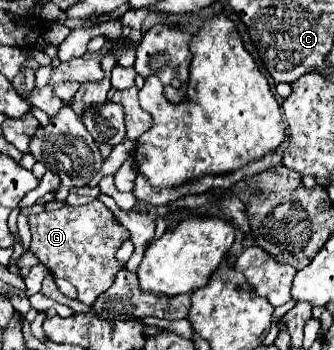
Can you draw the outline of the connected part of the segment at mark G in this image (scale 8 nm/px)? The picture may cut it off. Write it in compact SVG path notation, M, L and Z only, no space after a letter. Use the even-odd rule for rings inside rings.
M99 199L87 203L87 205L77 205L77 207L61 207L57 211L43 211L39 215L31 215L29 217L29 223L31 223L31 251L37 255L37 259L41 263L45 263L51 273L55 277L63 277L67 279L71 285L75 285L77 293L79 293L79 301L91 305L97 295L101 295L103 291L107 291L115 279L115 273L123 267L117 259L115 259L115 253L117 249L121 247L121 243L125 239L129 239L129 231L115 223L115 217L111 213L111 209L107 209Z

